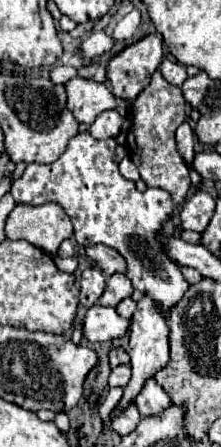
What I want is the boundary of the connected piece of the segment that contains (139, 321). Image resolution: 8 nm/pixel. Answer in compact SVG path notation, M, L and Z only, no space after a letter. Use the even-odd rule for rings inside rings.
M144 296L138 302L138 308L136 308L136 312L132 316L132 328L130 328L130 368L132 368L132 380L124 388L124 396L118 402L118 406L114 408L112 416L116 416L120 410L124 410L128 404L132 404L136 394L140 392L142 384L150 376L154 376L158 368L166 366L166 362L168 362L168 336L170 336L168 312L158 312L158 308L154 308L154 300L150 300L150 296Z

